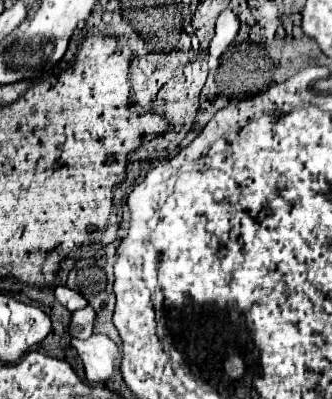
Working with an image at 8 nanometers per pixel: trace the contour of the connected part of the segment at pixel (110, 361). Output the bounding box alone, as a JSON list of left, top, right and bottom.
[71,335,119,383]

